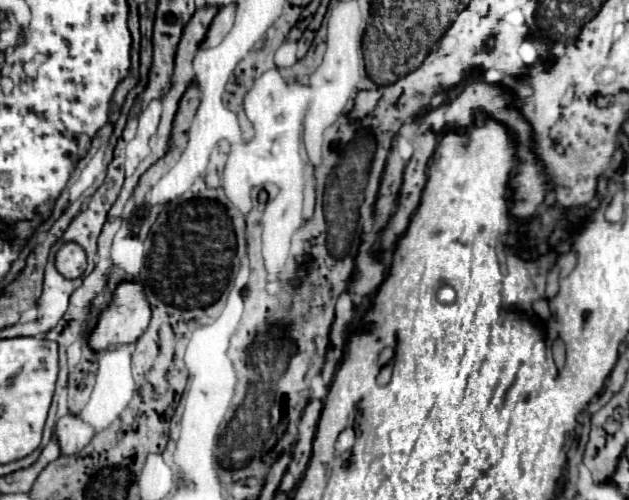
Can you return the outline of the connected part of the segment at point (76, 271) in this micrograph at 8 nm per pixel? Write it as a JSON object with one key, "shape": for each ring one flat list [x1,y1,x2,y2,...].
{"shape":[[63,244,55,256,55,266,65,278,79,278,85,272,85,250,79,244]]}

